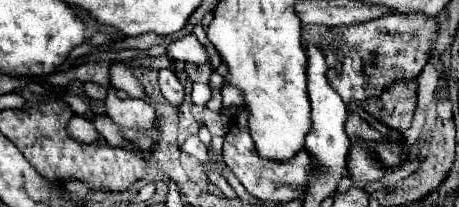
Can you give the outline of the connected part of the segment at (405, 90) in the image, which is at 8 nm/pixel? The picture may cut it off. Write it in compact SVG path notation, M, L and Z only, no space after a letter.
M408 80L396 82L390 84L390 88L386 88L380 98L366 100L360 106L368 114L386 122L390 128L404 132L412 124L412 116L416 110L416 90L410 88Z

